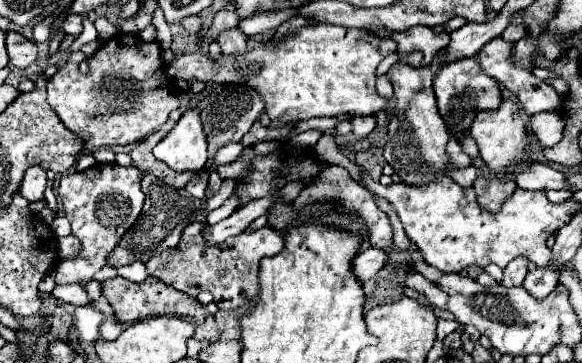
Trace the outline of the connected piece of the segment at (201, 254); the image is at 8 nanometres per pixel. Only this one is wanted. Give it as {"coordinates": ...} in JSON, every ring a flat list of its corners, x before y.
{"coordinates":[[205,221,187,225,175,249,167,249,145,263,147,273,191,297,197,297,201,291,209,291,219,309,235,309,253,301,259,295,259,261,267,255,277,255,283,249,283,235,267,225,209,247,203,237,205,227]]}

